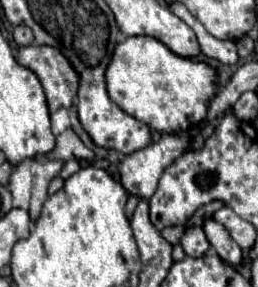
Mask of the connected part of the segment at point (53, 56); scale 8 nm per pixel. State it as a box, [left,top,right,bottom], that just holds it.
[17,45,79,113]

